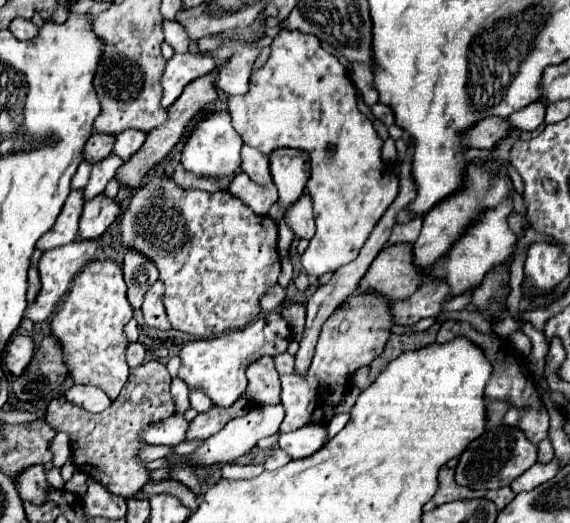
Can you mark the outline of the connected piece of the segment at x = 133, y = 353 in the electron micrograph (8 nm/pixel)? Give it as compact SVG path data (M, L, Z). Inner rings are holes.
M139 342L129 344L129 348L127 348L127 364L131 368L137 368L137 366L143 364L143 360L145 360L145 348Z

